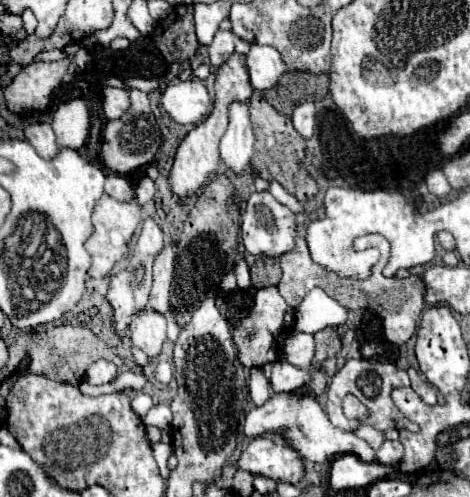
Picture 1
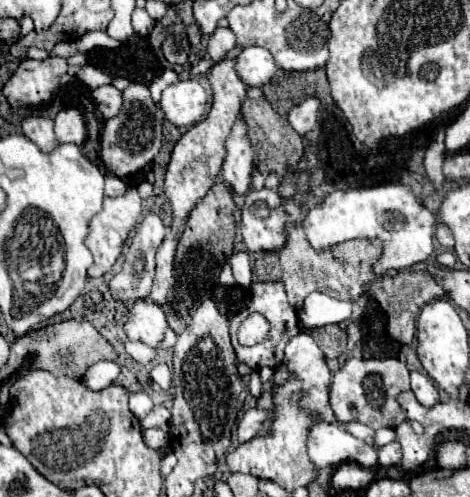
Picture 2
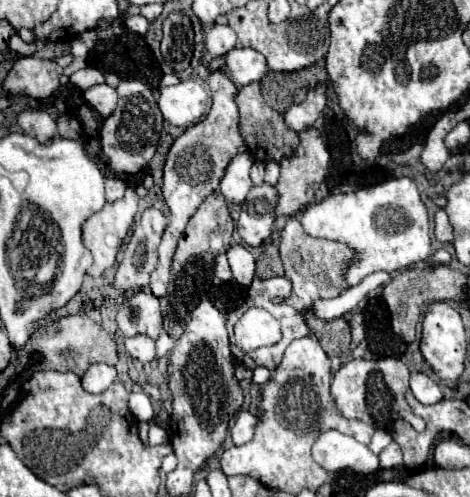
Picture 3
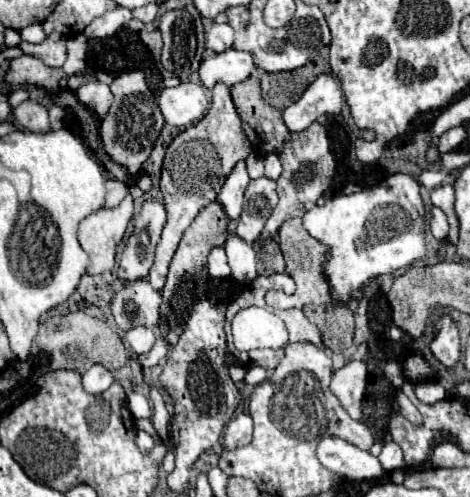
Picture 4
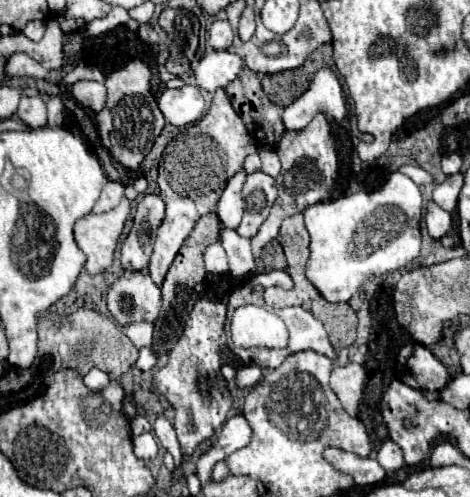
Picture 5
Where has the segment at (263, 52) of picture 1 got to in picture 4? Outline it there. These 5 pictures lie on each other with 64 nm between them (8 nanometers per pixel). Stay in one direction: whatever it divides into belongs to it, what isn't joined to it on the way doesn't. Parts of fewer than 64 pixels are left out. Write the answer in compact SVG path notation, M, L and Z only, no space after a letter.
M224 50L220 54L210 54L200 64L200 82L206 88L214 88L218 82L228 86L246 80L256 72L254 60L248 52L240 50Z

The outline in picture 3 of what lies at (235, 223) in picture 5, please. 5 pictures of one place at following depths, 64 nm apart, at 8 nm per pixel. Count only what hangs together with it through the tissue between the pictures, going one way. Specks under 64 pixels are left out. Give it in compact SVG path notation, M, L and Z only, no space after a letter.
M240 154L226 168L226 174L220 182L220 192L226 198L230 208L236 206L236 204L242 204L248 190L250 190L250 186L252 186L250 166L252 166L250 154Z

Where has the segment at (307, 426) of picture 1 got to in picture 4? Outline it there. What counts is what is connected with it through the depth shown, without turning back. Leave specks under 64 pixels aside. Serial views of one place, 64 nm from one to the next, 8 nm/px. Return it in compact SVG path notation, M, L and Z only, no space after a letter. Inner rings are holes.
M238 414L234 416L228 426L224 428L222 436L222 450L234 450L242 448L252 440L252 418L248 414ZM322 438L318 444L318 460L332 472L354 480L378 480L384 476L384 470L370 452L362 452L352 444L346 444L340 438Z

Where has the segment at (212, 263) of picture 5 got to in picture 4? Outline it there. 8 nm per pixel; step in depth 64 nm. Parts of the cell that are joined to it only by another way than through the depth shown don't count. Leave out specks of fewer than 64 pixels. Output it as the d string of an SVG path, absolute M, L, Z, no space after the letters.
M212 248L208 254L208 272L212 278L226 278L230 276L230 266L226 262L224 248Z

